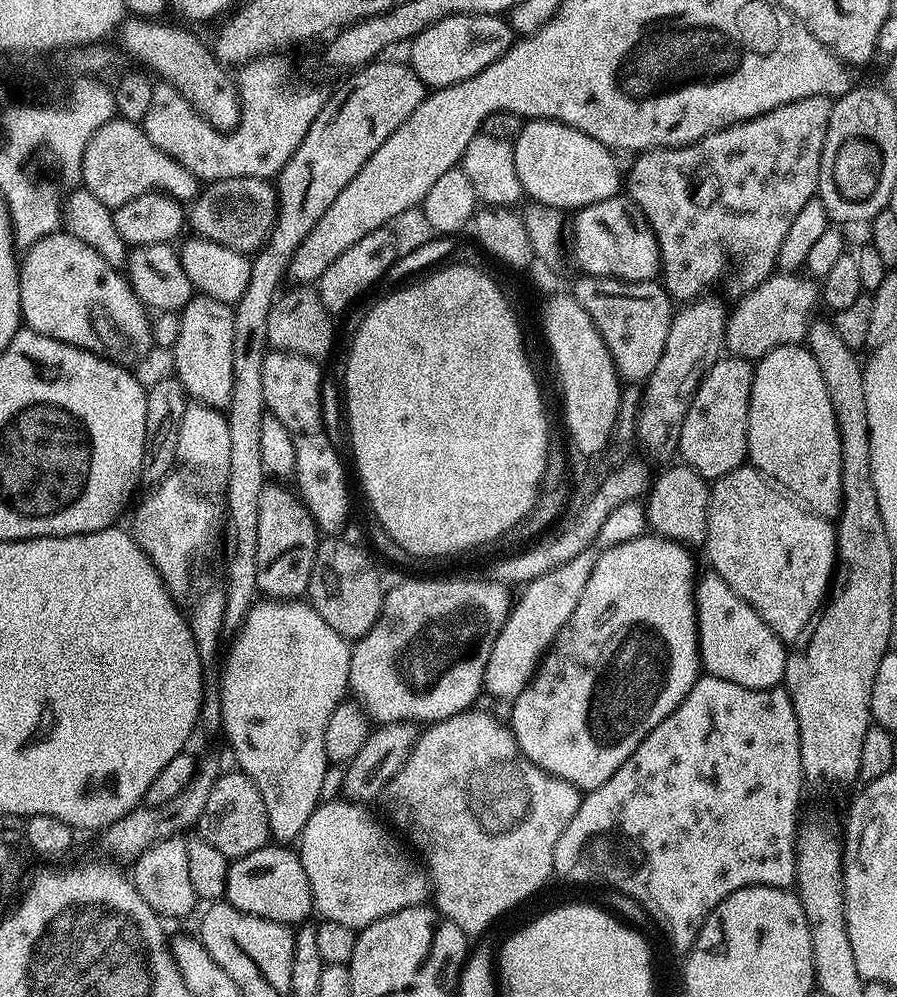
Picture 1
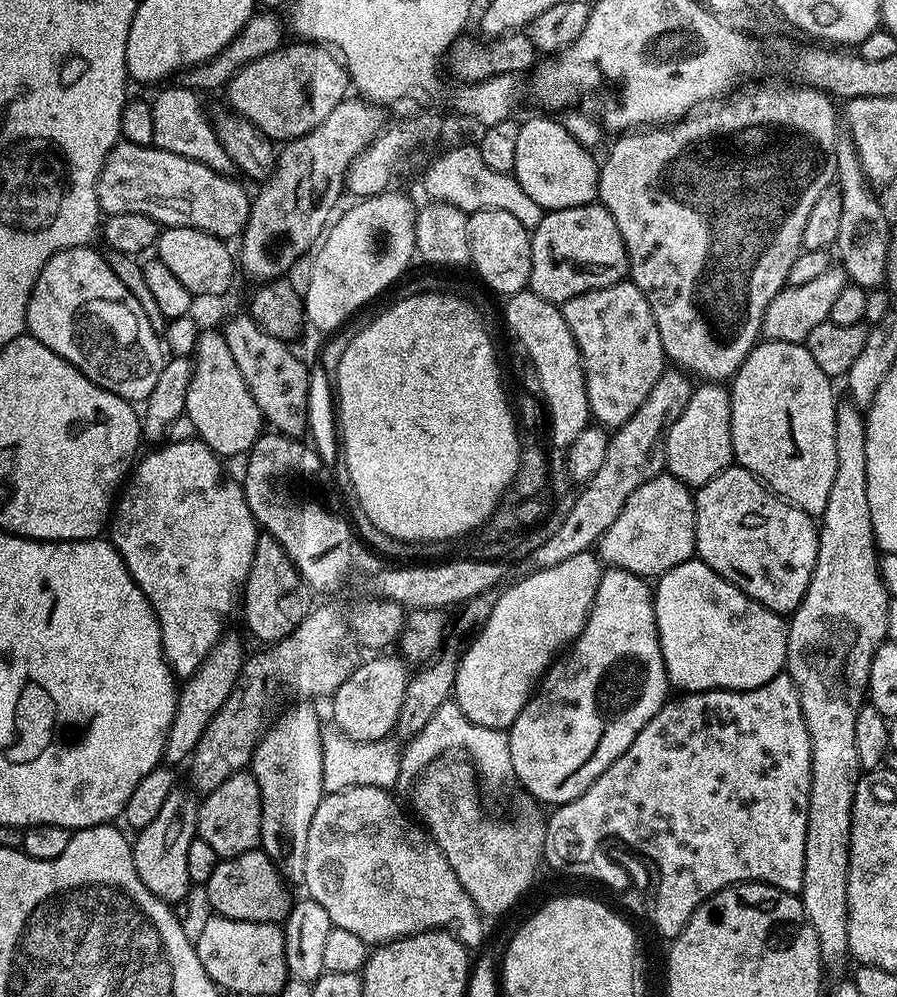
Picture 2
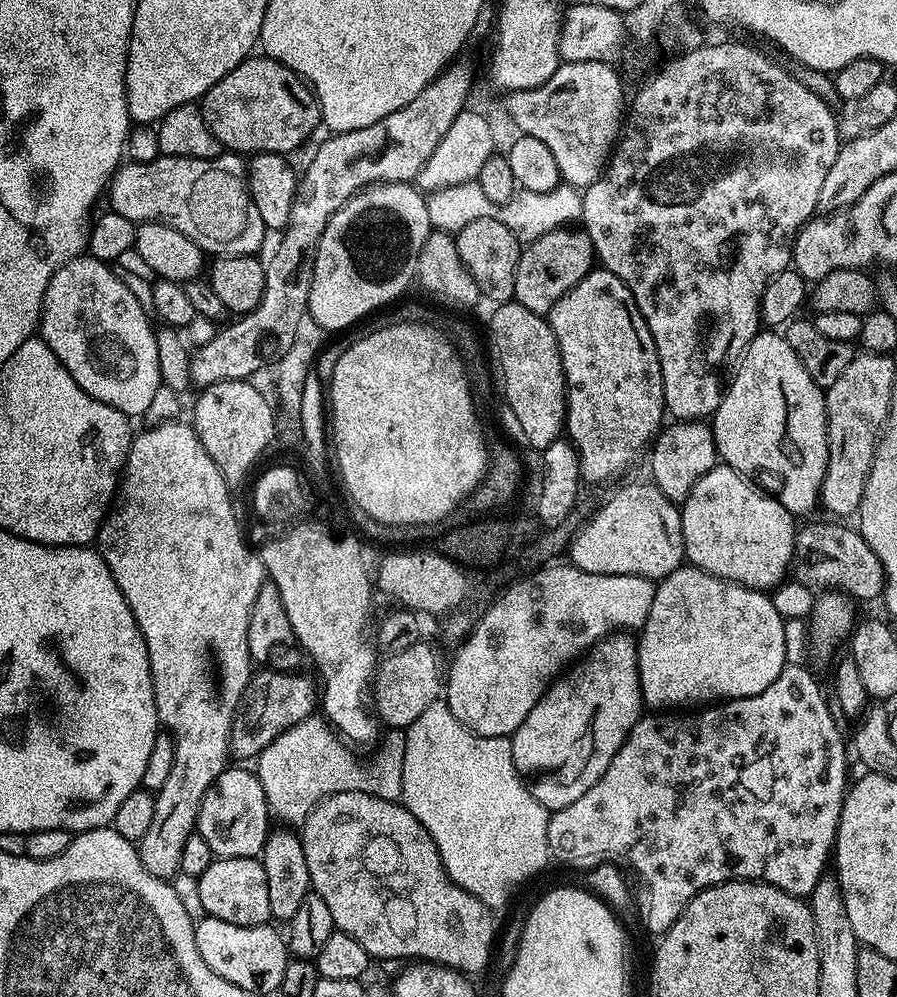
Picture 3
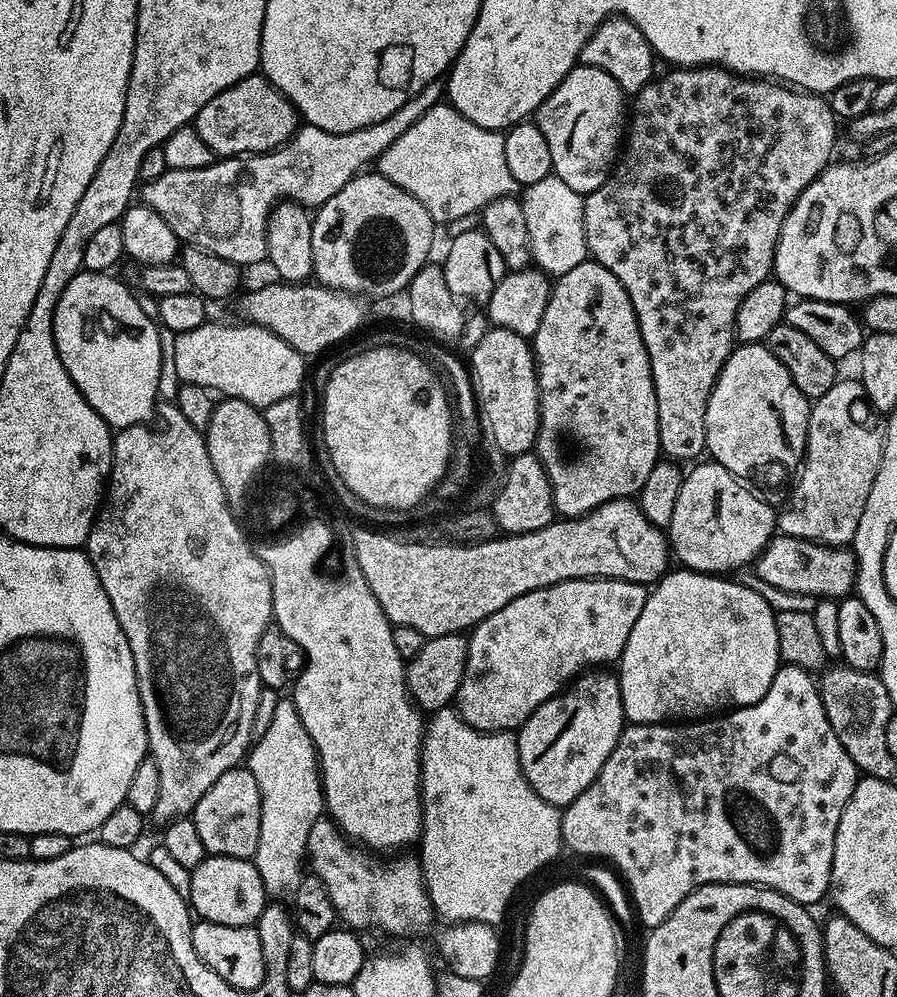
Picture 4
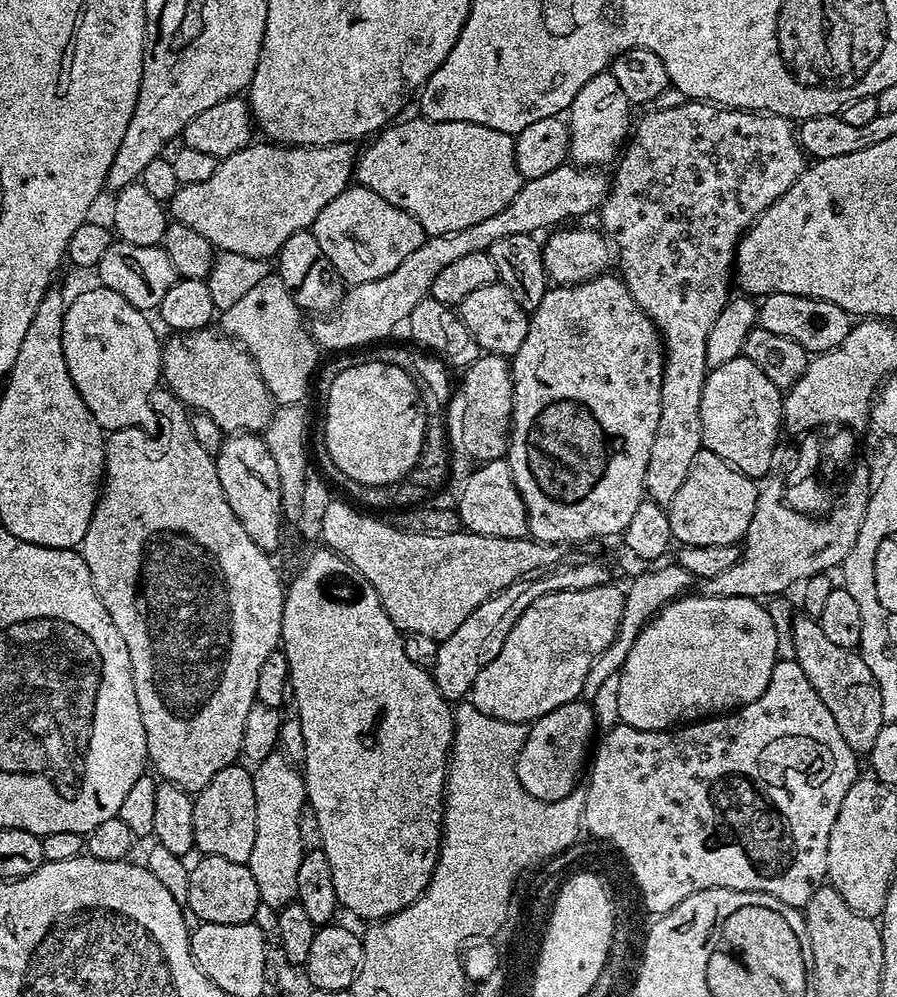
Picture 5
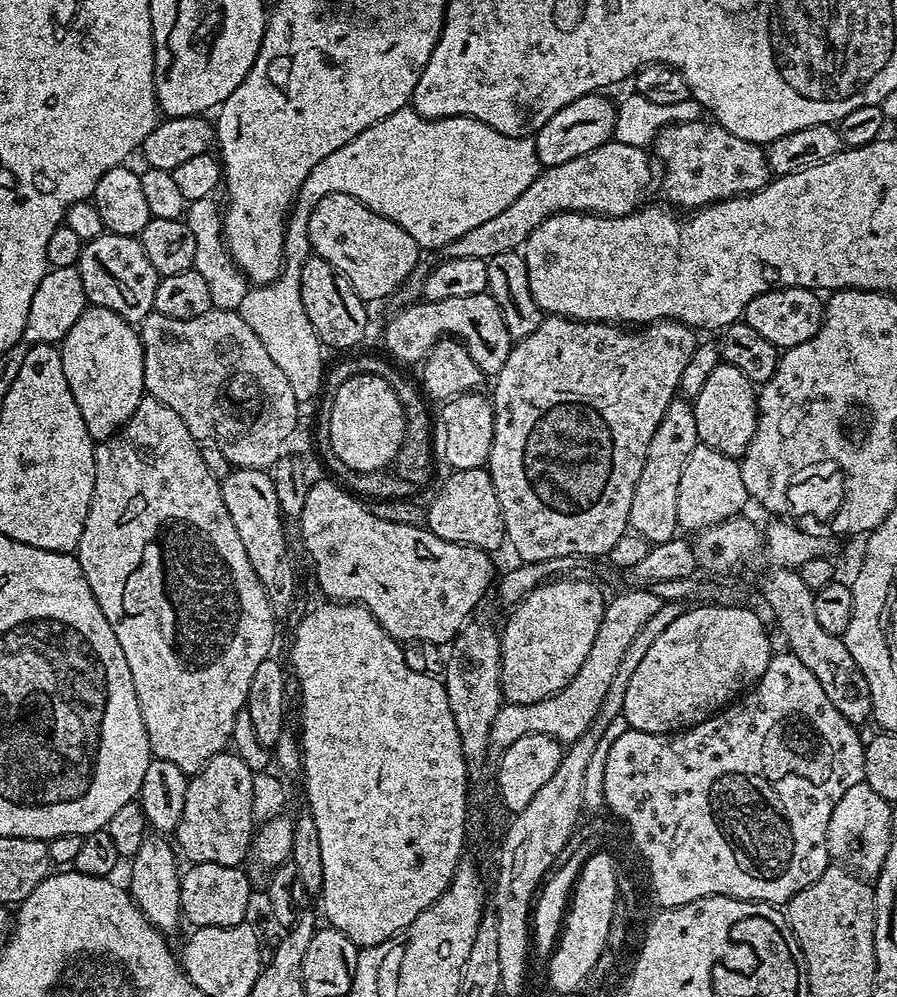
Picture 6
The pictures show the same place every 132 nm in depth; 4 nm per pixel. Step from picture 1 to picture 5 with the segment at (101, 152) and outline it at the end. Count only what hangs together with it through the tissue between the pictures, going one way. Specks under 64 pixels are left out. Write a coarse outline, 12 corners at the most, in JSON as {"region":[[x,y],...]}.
{"region":[[249,143],[166,208],[268,260],[353,183],[355,143]]}

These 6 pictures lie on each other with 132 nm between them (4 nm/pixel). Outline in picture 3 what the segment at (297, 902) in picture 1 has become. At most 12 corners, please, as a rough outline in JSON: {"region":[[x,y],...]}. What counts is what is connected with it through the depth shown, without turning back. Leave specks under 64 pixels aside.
{"region":[[216,858],[195,881],[207,915],[272,920],[256,858]]}

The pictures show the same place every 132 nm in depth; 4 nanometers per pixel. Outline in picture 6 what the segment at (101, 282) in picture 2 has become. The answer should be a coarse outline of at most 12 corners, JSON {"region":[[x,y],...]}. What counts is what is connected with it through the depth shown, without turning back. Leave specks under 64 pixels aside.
{"region":[[88,306],[58,347],[93,441],[146,395],[139,331]]}

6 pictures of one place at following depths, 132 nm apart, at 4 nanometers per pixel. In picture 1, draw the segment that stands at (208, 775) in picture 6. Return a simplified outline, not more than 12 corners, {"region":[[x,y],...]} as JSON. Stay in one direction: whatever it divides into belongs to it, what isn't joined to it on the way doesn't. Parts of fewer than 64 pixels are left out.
{"region":[[225,771],[198,832],[229,861],[269,843],[249,776]]}

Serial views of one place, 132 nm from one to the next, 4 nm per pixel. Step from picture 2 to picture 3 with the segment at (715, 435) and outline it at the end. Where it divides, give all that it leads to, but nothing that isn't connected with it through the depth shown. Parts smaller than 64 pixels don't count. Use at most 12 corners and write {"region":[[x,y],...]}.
{"region":[[704,420],[667,425],[650,445],[650,480],[680,506],[716,467]]}

